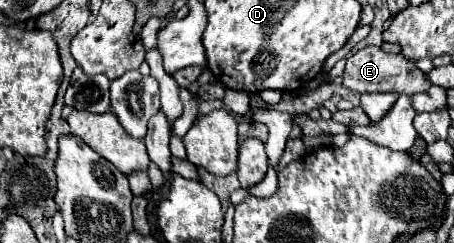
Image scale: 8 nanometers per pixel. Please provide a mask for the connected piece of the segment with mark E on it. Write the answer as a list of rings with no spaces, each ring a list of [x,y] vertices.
[[[378,46],[360,48],[356,54],[348,58],[342,84],[348,90],[360,92],[360,94],[362,92],[398,92],[398,94],[408,94],[408,96],[420,94],[432,86],[426,74],[412,60],[404,58],[402,54],[386,54]]]

